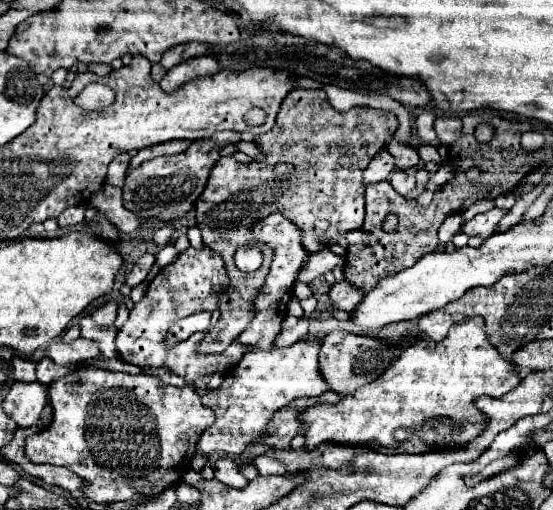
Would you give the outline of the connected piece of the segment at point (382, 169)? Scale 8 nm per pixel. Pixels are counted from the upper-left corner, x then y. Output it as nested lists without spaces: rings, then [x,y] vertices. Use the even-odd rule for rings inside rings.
[[[383,148],[379,154],[375,154],[375,158],[365,168],[363,180],[365,180],[365,184],[387,180],[393,170],[395,170],[395,160],[391,154],[387,154],[387,148]]]

